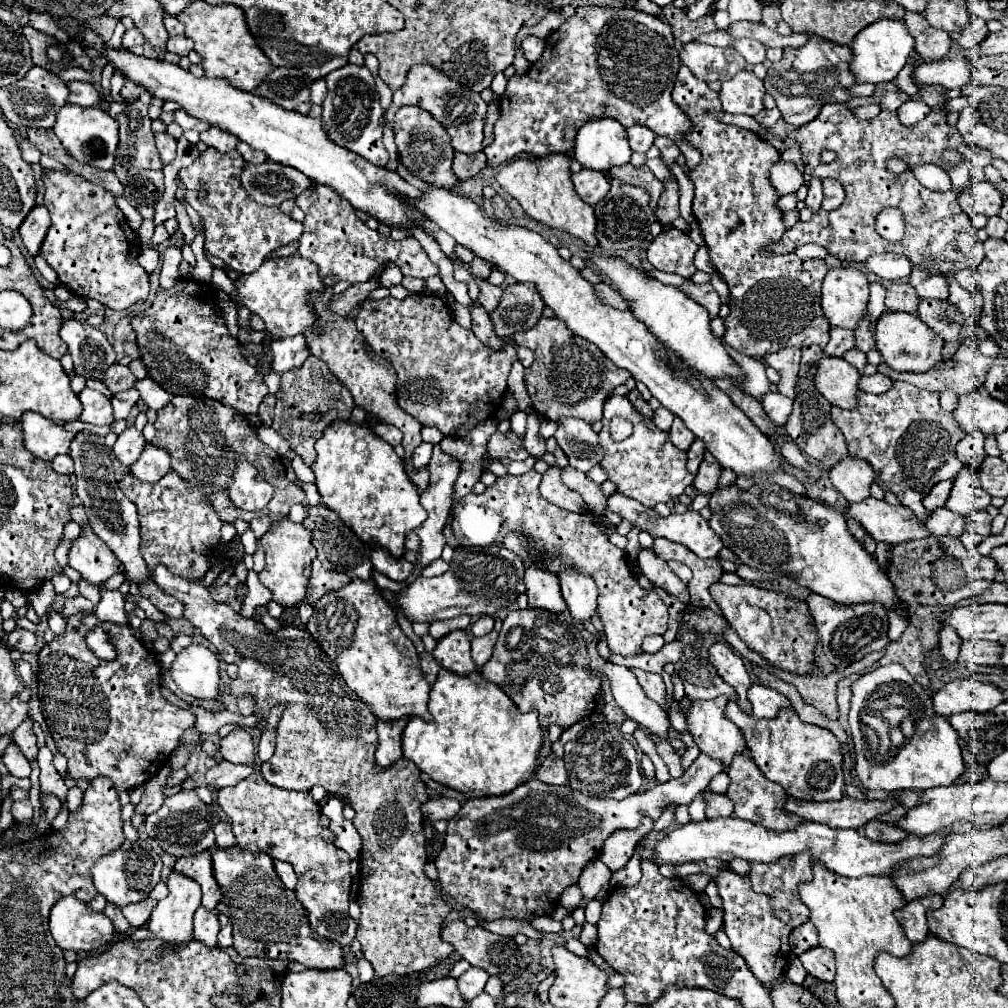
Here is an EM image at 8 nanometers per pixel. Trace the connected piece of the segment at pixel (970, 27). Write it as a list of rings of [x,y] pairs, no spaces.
[[[970,18],[970,22],[966,24],[966,28],[962,28],[960,32],[960,38],[958,38],[958,44],[964,48],[964,50],[976,50],[980,46],[980,42],[988,36],[988,28],[986,28],[986,22],[982,18]]]

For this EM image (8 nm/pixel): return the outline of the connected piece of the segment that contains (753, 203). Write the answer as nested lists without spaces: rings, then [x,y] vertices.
[[[680,66],[680,72],[676,76],[676,84],[672,90],[672,98],[680,108],[694,108],[694,114],[690,112],[692,118],[692,128],[686,132],[686,142],[692,144],[696,150],[700,150],[702,160],[692,172],[690,180],[696,186],[694,194],[694,216],[702,230],[704,244],[710,252],[710,264],[714,270],[724,278],[730,290],[730,314],[726,318],[726,334],[724,342],[732,346],[734,350],[752,356],[752,358],[762,358],[766,354],[778,352],[780,348],[806,348],[812,344],[818,344],[824,348],[828,344],[828,330],[830,322],[826,316],[822,316],[822,306],[820,306],[820,286],[822,278],[828,272],[828,266],[824,260],[812,260],[812,266],[802,266],[804,262],[792,252],[784,256],[766,256],[762,252],[762,246],[768,242],[774,242],[784,234],[784,218],[782,210],[778,208],[780,196],[770,188],[770,168],[780,160],[780,152],[766,142],[760,140],[756,132],[744,130],[738,126],[730,126],[718,120],[718,112],[722,112],[718,92],[710,90],[706,82],[694,78],[694,74],[686,68]]]

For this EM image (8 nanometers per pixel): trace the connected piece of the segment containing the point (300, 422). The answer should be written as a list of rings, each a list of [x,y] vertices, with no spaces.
[[[308,356],[306,364],[298,368],[298,372],[284,372],[280,378],[280,388],[276,392],[276,408],[274,408],[274,428],[290,442],[290,446],[304,458],[310,466],[314,462],[314,444],[322,436],[324,428],[334,420],[350,418],[354,408],[354,400],[350,390],[344,388],[342,382],[330,372],[330,368],[314,358]]]

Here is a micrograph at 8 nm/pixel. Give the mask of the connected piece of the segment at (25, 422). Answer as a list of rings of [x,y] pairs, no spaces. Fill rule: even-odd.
[[[26,412],[26,416],[20,420],[20,426],[24,434],[24,446],[36,458],[54,460],[58,454],[68,454],[74,434],[66,432],[60,424],[54,424],[36,412]]]

